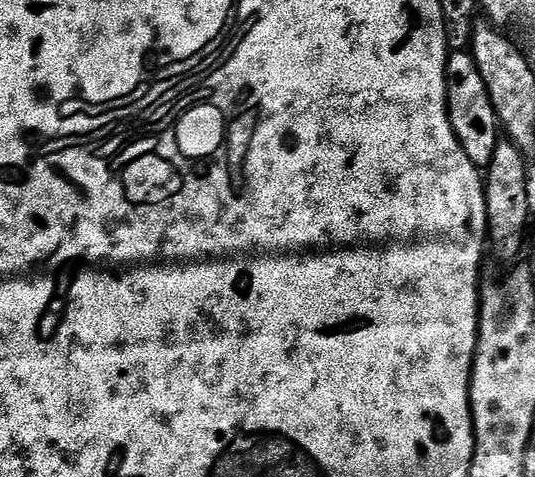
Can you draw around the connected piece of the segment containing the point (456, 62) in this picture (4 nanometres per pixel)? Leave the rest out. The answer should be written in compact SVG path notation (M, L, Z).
M469 52L451 53L446 59L446 106L450 110L456 140L460 140L460 148L468 152L468 160L480 168L489 166L492 152L496 152L496 144L500 141L500 127L484 76L480 76L480 68Z

